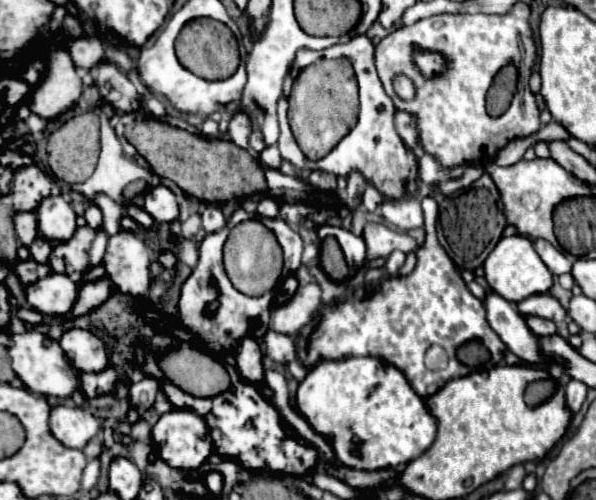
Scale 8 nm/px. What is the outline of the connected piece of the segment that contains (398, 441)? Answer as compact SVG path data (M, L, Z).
M346 357L342 361L318 361L308 371L306 379L296 391L296 409L316 433L328 437L336 459L352 469L380 471L404 465L412 461L412 457L420 457L420 453L424 453L424 449L428 449L428 445L432 445L432 441L436 439L436 419L428 413L424 401L410 389L410 383L400 369L388 365L384 359L378 357Z

